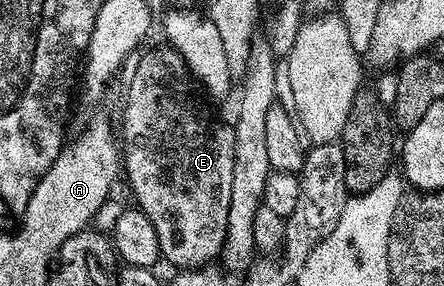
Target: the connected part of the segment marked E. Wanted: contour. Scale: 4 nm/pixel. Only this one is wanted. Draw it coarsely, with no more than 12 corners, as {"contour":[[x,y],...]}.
{"contour":[[170,46],[124,96],[122,172],[173,269],[223,253],[234,134]]}

